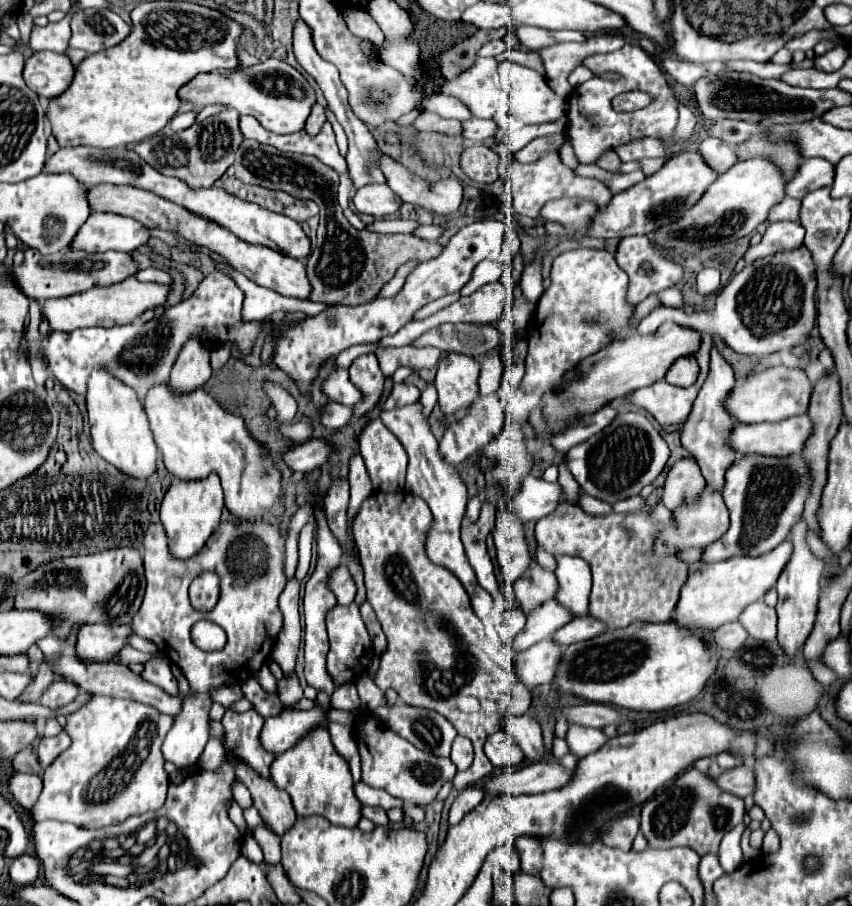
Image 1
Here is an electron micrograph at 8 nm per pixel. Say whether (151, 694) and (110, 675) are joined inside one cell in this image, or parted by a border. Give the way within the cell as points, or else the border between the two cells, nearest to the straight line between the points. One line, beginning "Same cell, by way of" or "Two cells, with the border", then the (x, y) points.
Same cell, by way of (130, 683)

